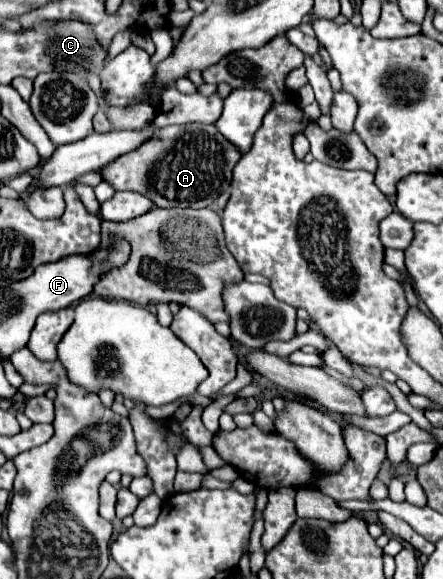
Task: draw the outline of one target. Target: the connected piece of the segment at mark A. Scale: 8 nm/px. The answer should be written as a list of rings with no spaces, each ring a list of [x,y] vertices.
[[[182,124],[154,128],[152,138],[136,150],[122,154],[108,166],[98,170],[104,182],[114,190],[130,190],[144,194],[156,206],[212,206],[214,200],[230,186],[232,170],[240,160],[240,152],[228,144],[210,124]]]

